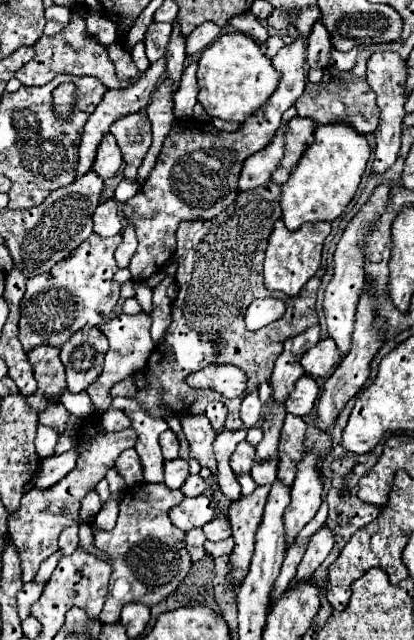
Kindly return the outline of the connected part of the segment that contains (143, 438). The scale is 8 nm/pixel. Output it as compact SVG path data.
M114 397L112 401L112 409L120 409L124 411L130 421L134 431L138 433L138 443L136 443L136 451L142 459L142 467L144 467L144 479L146 481L164 481L162 477L162 451L158 445L158 437L160 433L168 431L168 423L164 419L158 417L150 417L138 403L126 399L126 397Z

